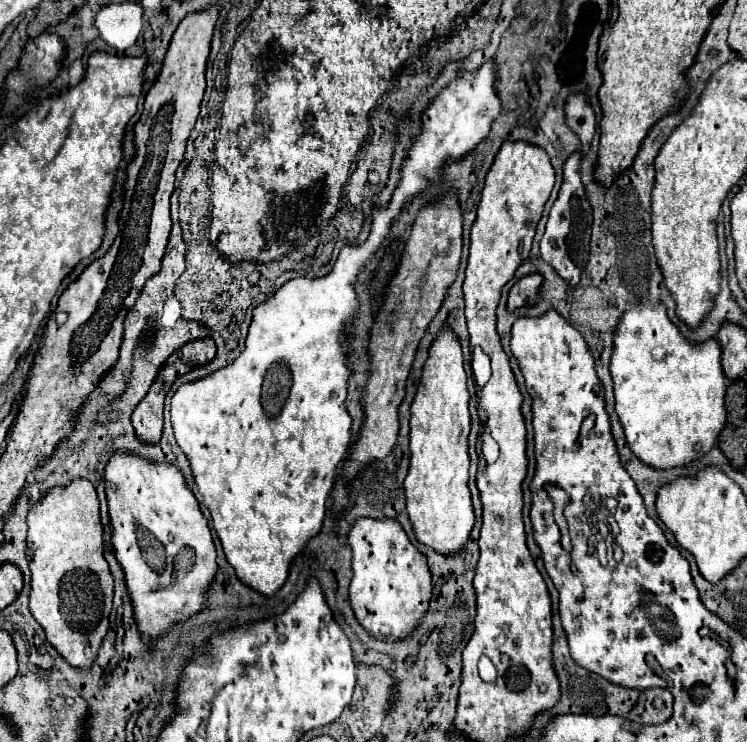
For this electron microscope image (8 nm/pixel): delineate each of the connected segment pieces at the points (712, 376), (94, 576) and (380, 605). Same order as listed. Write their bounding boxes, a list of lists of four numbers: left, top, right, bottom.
[[611,306,727,470],[27,480,113,670],[349,518,431,642]]

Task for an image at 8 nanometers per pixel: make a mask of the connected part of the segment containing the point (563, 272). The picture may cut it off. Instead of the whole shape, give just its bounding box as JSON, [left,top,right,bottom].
[541,154,591,286]

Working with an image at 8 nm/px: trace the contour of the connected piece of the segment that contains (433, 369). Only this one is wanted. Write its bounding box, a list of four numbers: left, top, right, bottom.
[403,328,475,556]

